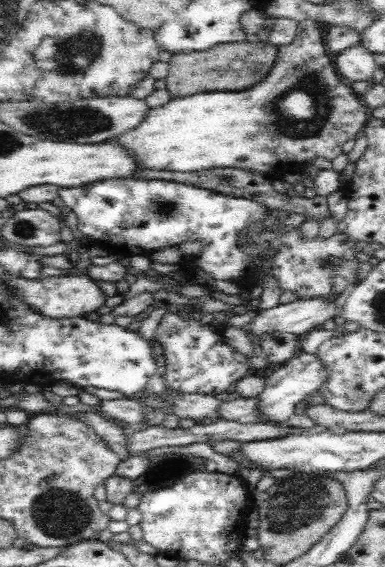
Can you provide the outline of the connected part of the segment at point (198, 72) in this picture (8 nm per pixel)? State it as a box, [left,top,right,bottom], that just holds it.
[163,42,279,98]

